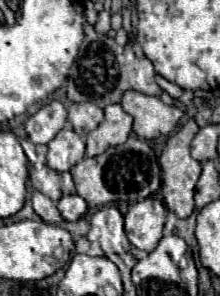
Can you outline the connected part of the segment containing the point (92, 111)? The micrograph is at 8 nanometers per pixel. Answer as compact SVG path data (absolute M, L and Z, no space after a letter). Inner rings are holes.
M70 103L68 121L80 137L86 137L104 121L104 111L94 103Z

